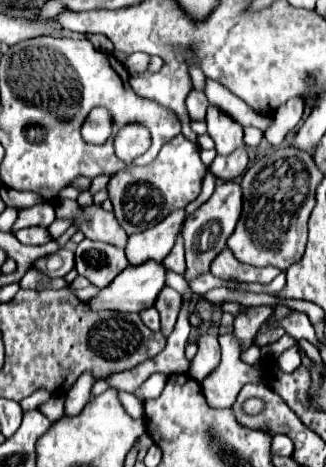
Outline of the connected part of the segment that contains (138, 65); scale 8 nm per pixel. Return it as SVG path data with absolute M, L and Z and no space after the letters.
M136 52L136 54L128 56L128 60L126 60L126 70L128 70L130 74L146 72L146 70L148 70L148 64L150 64L150 56Z

